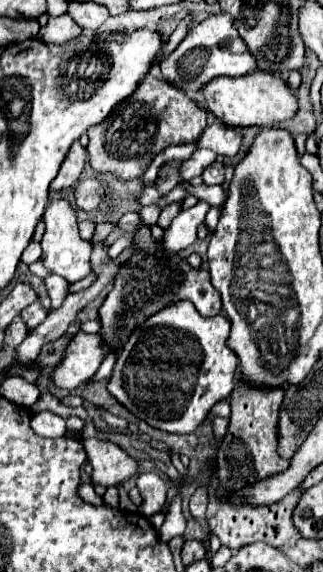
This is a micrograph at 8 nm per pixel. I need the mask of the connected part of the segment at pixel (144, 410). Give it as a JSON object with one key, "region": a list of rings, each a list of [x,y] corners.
{"region":[[[190,300],[172,302],[132,330],[128,342],[118,352],[112,376],[106,384],[108,392],[152,428],[172,434],[190,434],[204,422],[210,408],[218,400],[224,400],[236,386],[238,358],[234,358],[232,350],[226,346],[228,334],[230,322],[224,316],[202,318]]]}

